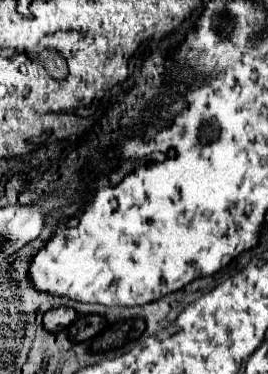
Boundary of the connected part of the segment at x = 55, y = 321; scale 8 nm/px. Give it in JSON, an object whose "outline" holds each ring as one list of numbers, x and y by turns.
{"outline":[[57,307,57,309,49,309,43,317,43,325,47,331,61,331,65,327,69,327,73,323,73,319,77,317,75,309,69,307]]}

